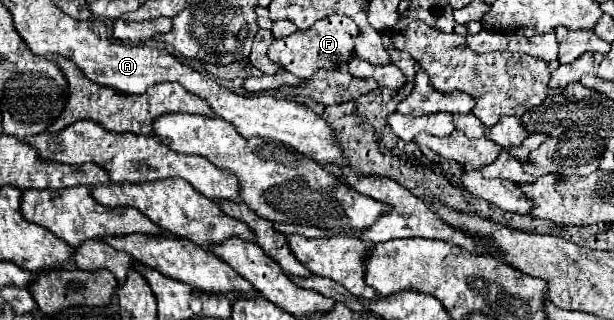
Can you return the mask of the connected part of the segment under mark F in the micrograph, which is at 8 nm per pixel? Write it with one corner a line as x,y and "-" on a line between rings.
329,16
325,20
319,20
315,26
311,26
309,30
297,30
295,34
275,40
271,44
271,48
267,50
267,56
279,64
283,70
299,76
299,78
309,78
317,68
325,70
335,70
343,64
347,64
347,60
353,56
353,44
357,38
359,30
357,24
347,18
347,16

